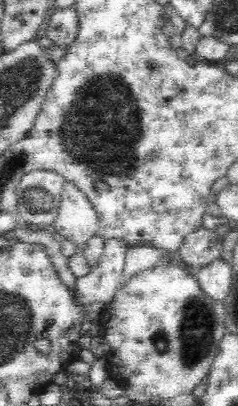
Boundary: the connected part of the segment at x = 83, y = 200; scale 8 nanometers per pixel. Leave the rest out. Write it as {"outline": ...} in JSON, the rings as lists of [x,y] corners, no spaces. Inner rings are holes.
{"outline":[[[64,179],[59,194],[60,202],[55,217],[58,238],[71,239],[83,249],[85,241],[97,235],[97,213],[87,194],[73,180]]]}

